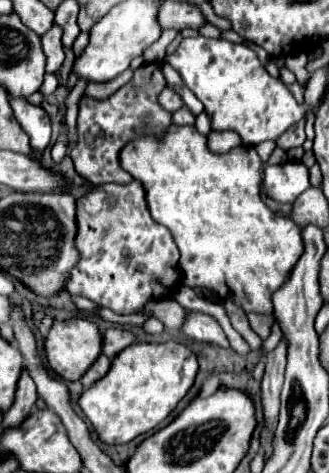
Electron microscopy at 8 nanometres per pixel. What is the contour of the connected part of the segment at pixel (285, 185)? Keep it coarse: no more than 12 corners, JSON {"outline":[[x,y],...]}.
{"outline":[[303,162],[265,166],[265,190],[291,204],[309,188]]}

